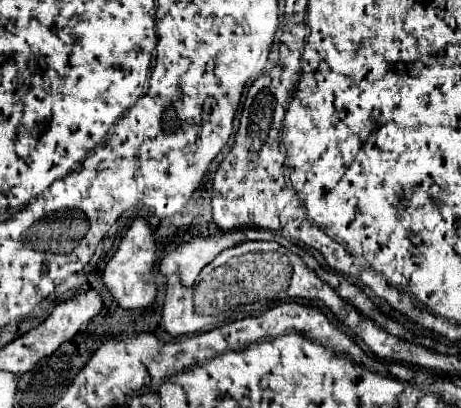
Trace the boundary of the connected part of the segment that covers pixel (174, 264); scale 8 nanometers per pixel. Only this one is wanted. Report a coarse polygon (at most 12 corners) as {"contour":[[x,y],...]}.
{"contour":[[239,230],[195,236],[163,258],[165,276],[191,286],[203,266],[239,244]]}

